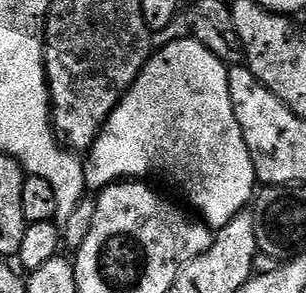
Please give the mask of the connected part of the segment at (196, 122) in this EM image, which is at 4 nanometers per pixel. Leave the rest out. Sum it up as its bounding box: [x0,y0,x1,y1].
[83,38,257,230]

